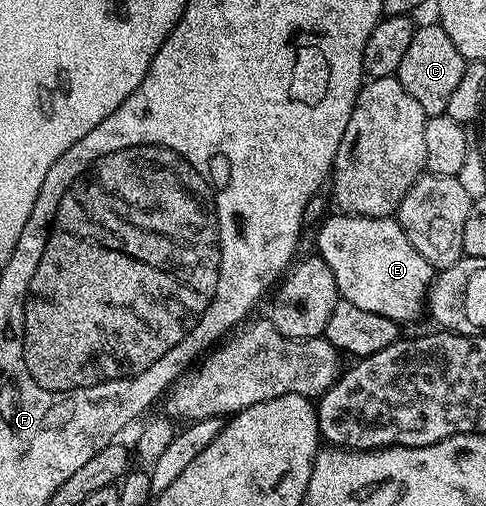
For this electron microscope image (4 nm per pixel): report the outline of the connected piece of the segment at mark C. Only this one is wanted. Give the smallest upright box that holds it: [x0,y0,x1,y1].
[396,21,467,117]

